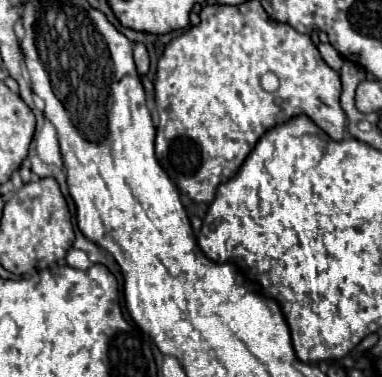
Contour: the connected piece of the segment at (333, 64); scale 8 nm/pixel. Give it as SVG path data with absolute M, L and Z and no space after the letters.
M318 44L318 50L320 50L324 62L326 62L330 68L334 68L336 72L342 68L344 60L342 60L342 56L340 56L340 54L330 46L330 44Z

